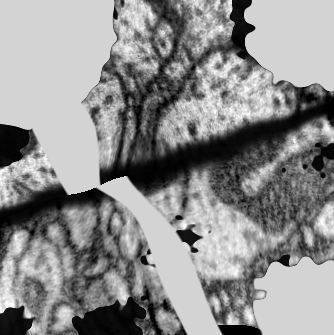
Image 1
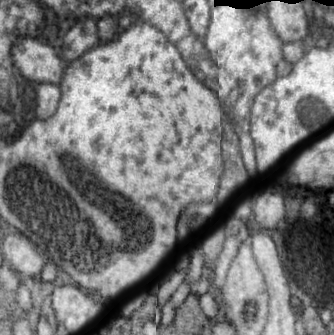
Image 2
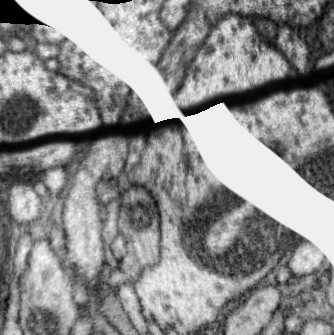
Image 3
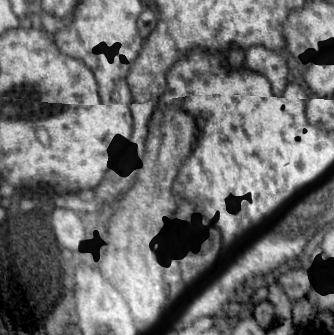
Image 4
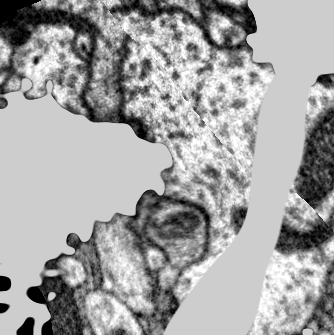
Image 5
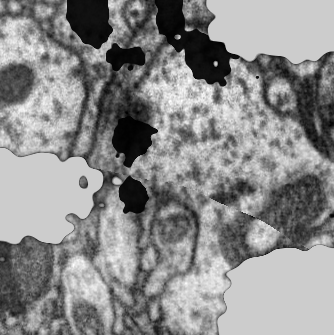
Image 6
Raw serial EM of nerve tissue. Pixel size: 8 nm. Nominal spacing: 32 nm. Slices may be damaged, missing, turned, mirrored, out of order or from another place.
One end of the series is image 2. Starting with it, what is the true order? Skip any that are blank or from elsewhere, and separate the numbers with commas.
2, 1, 3, 6, 5, 4

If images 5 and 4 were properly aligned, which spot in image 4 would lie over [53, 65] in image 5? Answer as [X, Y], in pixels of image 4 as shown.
[108, 30]

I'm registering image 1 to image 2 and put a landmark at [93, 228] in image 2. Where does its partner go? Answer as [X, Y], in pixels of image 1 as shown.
[263, 184]

